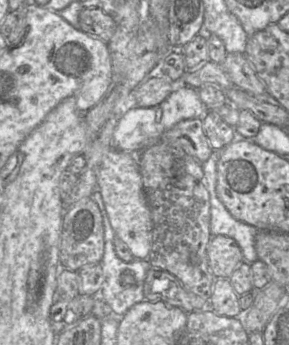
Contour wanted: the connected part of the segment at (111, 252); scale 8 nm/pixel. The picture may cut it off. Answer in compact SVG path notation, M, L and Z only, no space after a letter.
M94 193L94 201L97 203L103 217L105 248L101 260L104 274L104 282L99 290L99 295L118 315L124 315L134 304L144 301L143 285L147 272L152 268L148 260L134 260L125 262L120 259L115 251L114 239L116 234L110 224L110 220L103 202L101 193Z

